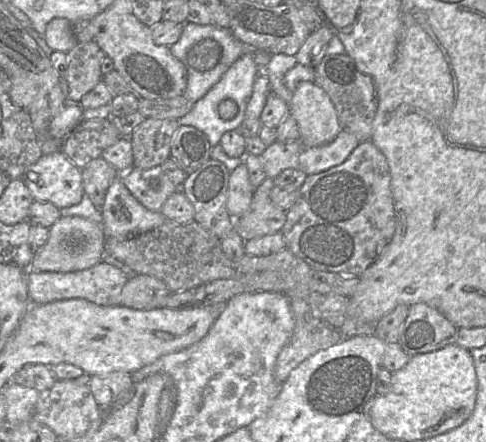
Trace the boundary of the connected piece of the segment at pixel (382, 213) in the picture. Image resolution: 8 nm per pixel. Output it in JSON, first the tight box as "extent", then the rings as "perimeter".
{"extent":[282,140,396,277],"perimeter":[[[370,140],[362,141],[351,152],[348,158],[340,165],[331,167],[330,169],[308,175],[304,184],[298,192],[298,197],[293,206],[286,212],[286,222],[282,229],[282,235],[285,240],[286,249],[293,255],[306,262],[313,271],[325,271],[338,273],[345,276],[360,277],[365,270],[371,266],[381,255],[384,248],[391,241],[396,229],[396,215],[393,203],[393,194],[391,191],[391,173],[388,162],[384,154]]]}

